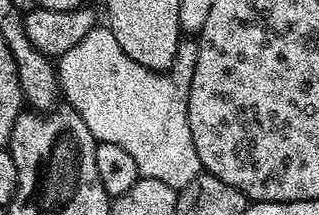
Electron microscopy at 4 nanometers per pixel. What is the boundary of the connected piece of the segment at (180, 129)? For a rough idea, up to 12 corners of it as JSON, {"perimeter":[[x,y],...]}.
{"perimeter":[[96,25],[59,56],[59,88],[98,143],[182,190],[199,45],[158,72]]}

